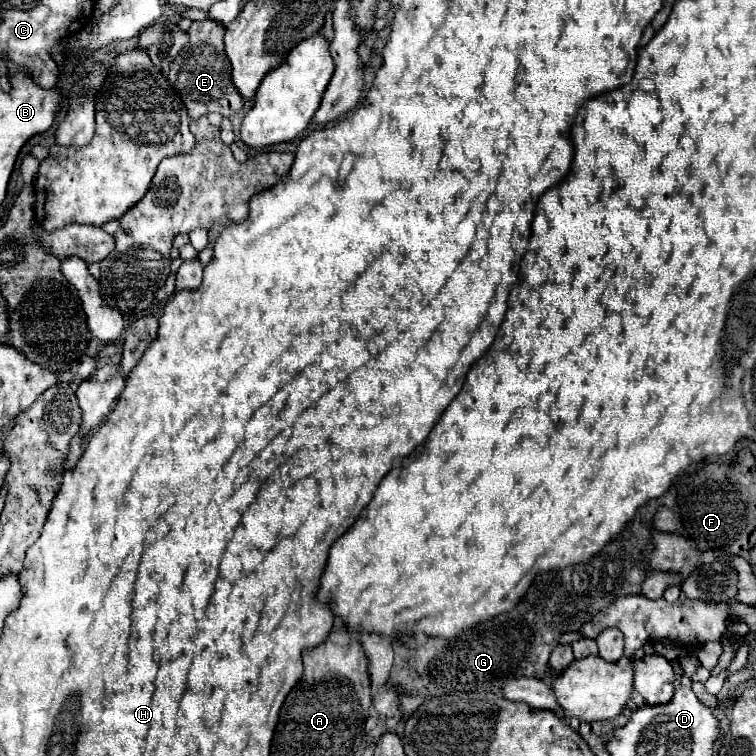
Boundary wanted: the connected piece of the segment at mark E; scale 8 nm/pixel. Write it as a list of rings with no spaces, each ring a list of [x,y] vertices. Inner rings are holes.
[[[214,20],[192,22],[192,26],[188,28],[188,46],[178,52],[178,56],[170,66],[168,82],[182,98],[188,116],[192,120],[198,120],[202,114],[210,112],[220,112],[222,116],[230,116],[244,106],[244,100],[230,78],[230,64],[224,54],[222,36],[224,28]]]

